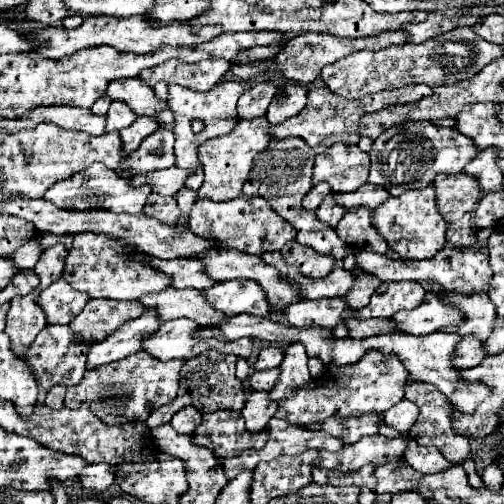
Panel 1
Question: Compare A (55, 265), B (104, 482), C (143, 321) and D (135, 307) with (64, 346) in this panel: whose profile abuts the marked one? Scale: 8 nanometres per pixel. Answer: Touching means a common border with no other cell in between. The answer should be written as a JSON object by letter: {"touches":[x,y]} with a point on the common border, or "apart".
{"A":"apart","B":"apart","C":{"touches":[87,357]},"D":{"touches":[76,336]}}

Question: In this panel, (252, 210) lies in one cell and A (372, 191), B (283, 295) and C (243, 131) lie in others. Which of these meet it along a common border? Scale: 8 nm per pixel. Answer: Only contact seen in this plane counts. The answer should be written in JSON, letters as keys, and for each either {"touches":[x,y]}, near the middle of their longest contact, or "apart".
{"A":"apart","B":{"touches":[242,250]},"C":{"touches":[220,200]}}

